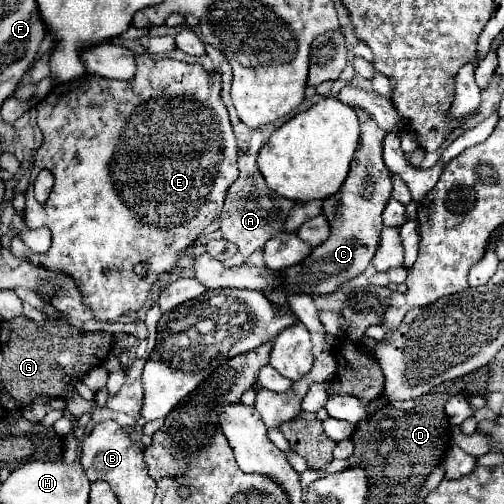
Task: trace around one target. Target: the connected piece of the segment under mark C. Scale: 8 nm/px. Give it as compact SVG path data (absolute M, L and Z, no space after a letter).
M362 113L362 131L358 139L358 149L354 151L350 173L342 185L342 189L324 201L324 215L330 221L330 237L312 249L306 261L290 267L284 271L284 281L288 283L286 289L266 289L266 297L274 305L284 305L288 293L312 293L312 295L328 295L342 287L348 279L360 275L372 261L380 231L382 231L382 211L392 193L392 177L382 159L382 143L386 131L382 131L370 115Z

